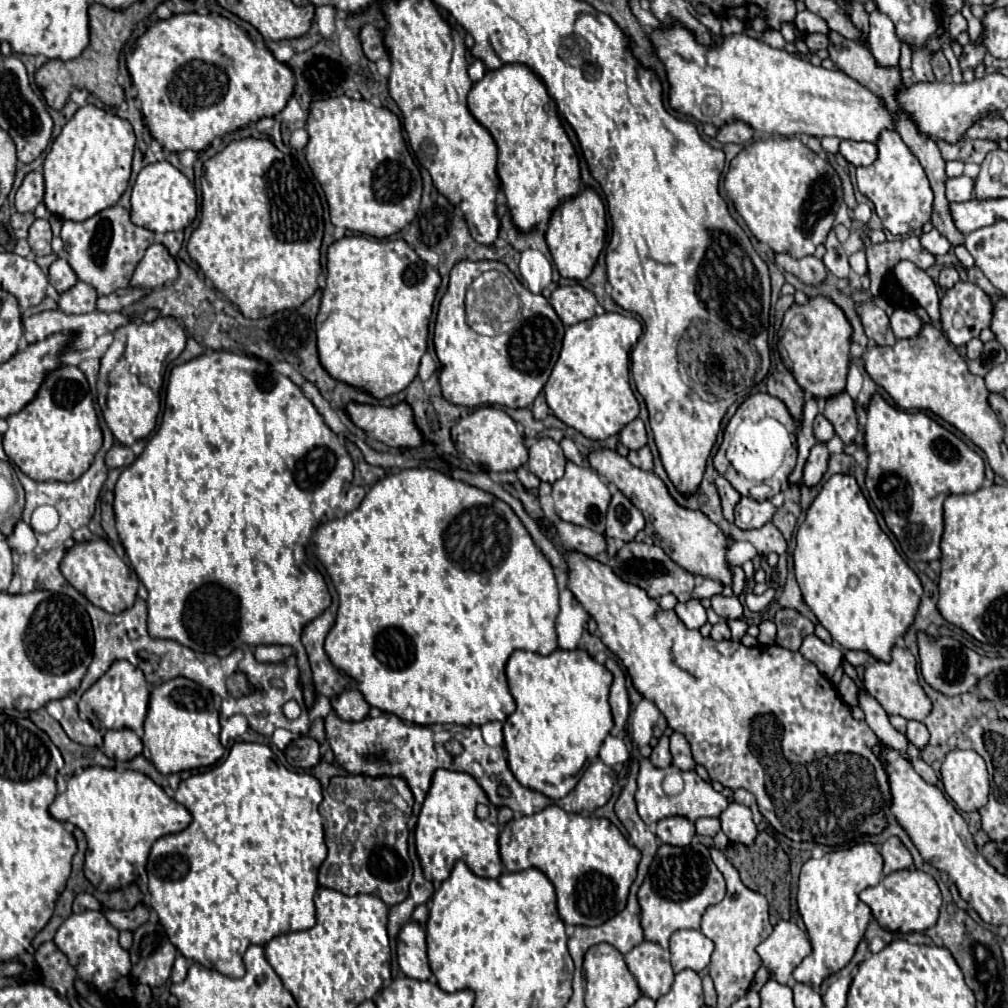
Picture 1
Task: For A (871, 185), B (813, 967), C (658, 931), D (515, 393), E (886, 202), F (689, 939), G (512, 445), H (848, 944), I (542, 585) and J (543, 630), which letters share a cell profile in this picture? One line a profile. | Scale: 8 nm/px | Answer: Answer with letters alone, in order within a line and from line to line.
A E
B H
C
D
F
G
I J

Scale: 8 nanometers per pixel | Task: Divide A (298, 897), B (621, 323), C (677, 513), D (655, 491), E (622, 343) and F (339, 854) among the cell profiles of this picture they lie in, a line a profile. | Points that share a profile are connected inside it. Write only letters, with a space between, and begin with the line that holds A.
A
B E
C D
F

